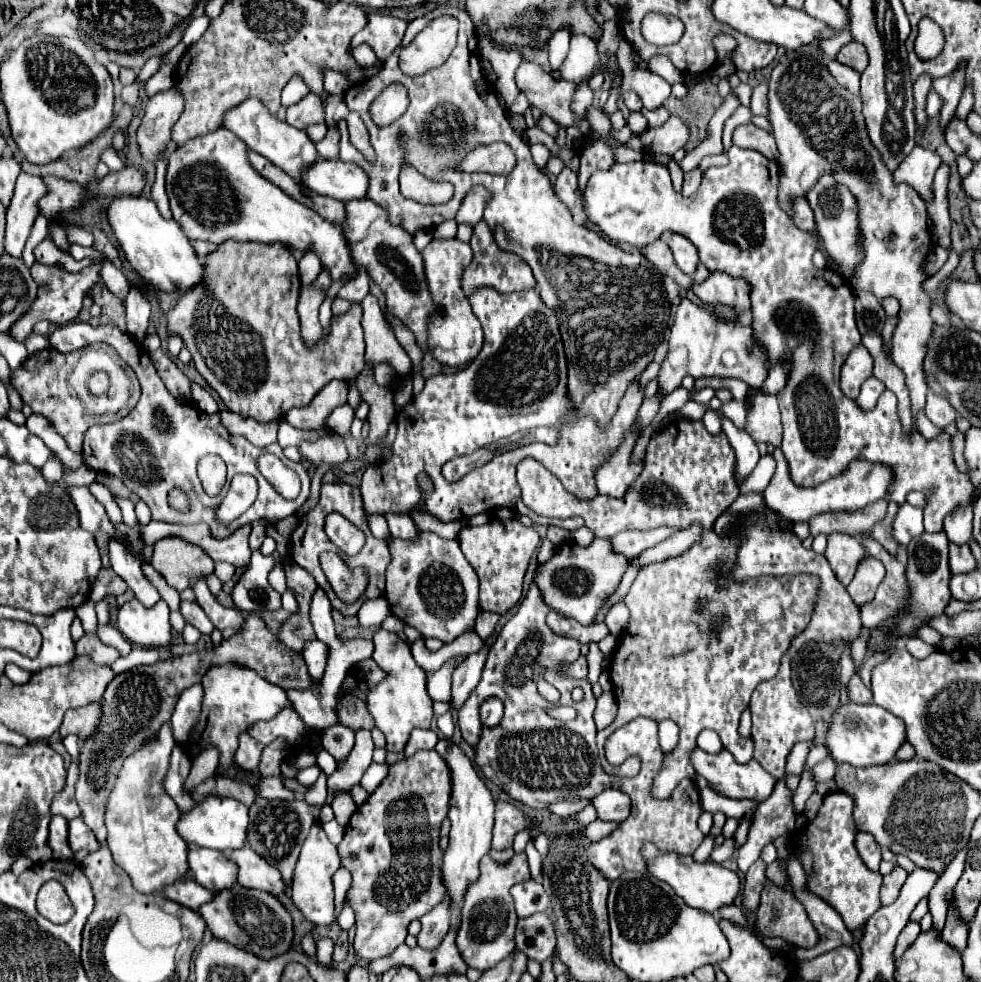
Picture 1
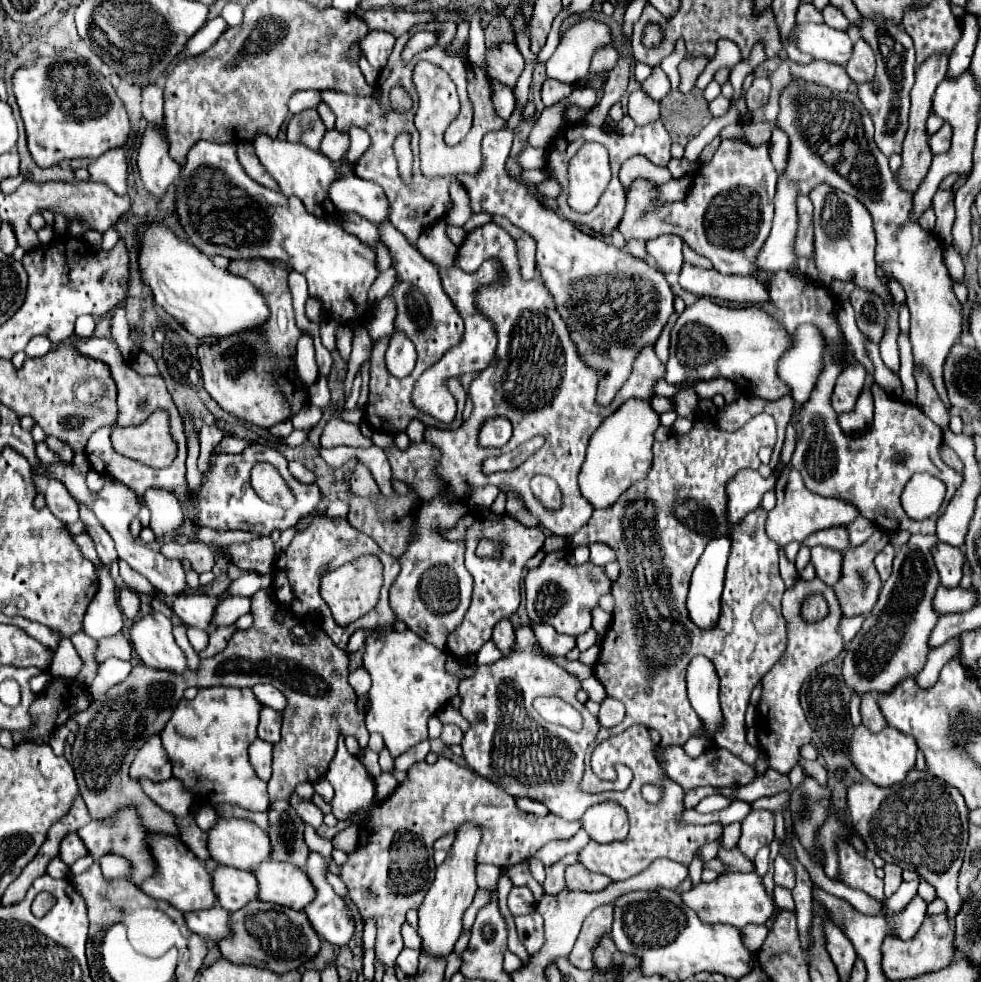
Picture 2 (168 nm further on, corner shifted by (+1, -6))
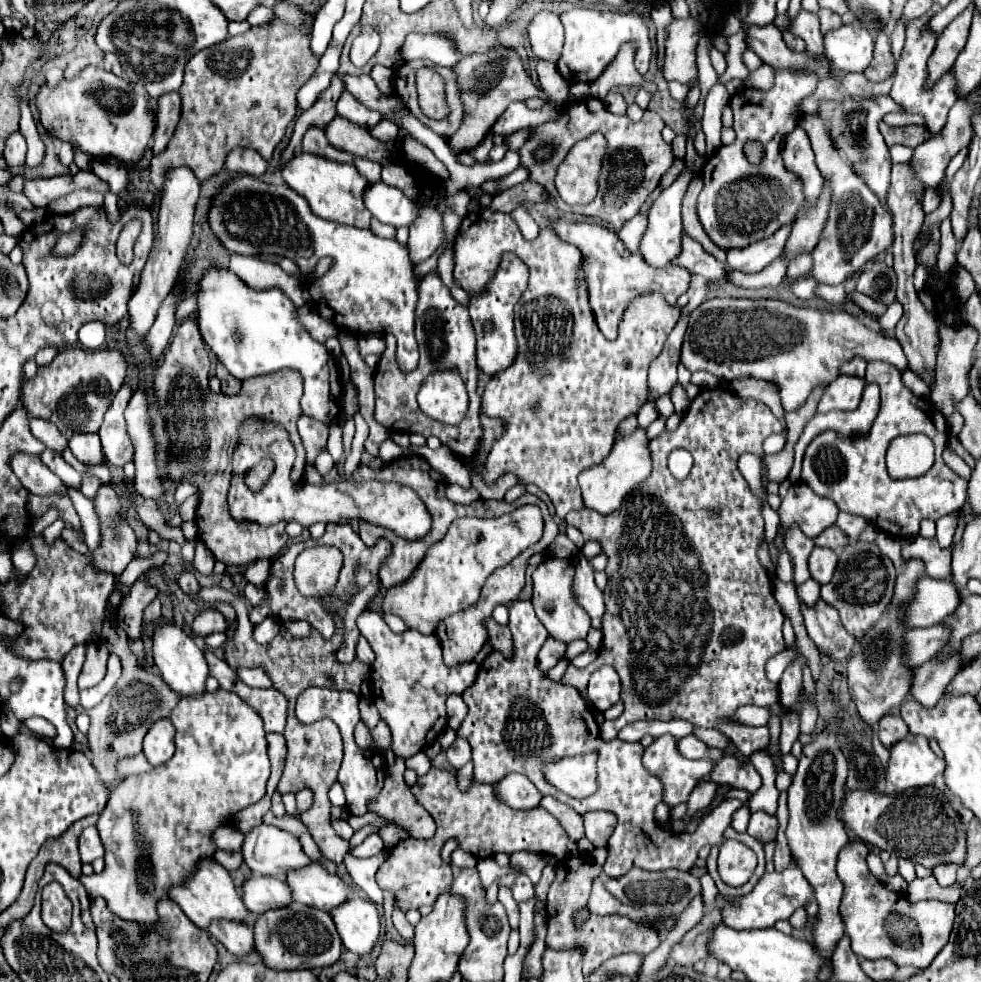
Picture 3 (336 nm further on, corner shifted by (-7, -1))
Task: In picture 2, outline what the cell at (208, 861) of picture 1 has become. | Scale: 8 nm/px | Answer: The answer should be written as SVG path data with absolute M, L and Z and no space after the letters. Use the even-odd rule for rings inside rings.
M222 865L212 873L212 881L218 903L230 913L258 899L258 881L248 871L238 871L234 867Z

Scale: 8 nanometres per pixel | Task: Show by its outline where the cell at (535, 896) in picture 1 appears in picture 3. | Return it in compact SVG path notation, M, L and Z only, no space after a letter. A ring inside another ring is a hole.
M518 878L518 882L514 882L514 888L512 888L512 894L514 894L514 900L516 902L526 902L530 898L534 898L534 886L528 878Z

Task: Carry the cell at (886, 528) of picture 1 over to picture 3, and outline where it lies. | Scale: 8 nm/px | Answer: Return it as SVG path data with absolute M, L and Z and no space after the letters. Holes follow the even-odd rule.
M840 512L838 514L838 520L836 520L836 526L840 526L848 534L850 540L858 540L860 534L866 530L868 522L862 516L848 514L848 512Z

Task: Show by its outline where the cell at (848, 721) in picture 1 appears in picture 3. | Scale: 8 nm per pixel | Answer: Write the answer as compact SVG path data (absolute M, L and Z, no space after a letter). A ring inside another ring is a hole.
M908 734L888 748L890 760L884 768L886 782L896 786L896 790L918 788L934 784L936 774L944 770L944 760L938 758L924 736Z

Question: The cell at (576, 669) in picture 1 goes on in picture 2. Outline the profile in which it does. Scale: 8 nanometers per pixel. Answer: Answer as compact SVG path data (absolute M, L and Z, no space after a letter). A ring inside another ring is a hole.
M588 677L582 681L582 689L588 693L590 701L596 701L596 703L602 703L606 699L606 691L604 687L598 683L596 677Z

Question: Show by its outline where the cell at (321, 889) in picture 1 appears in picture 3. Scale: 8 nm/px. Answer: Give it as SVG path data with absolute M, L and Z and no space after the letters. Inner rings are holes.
M348 898L330 910L330 916L346 950L358 956L370 954L380 934L380 916L374 902Z

